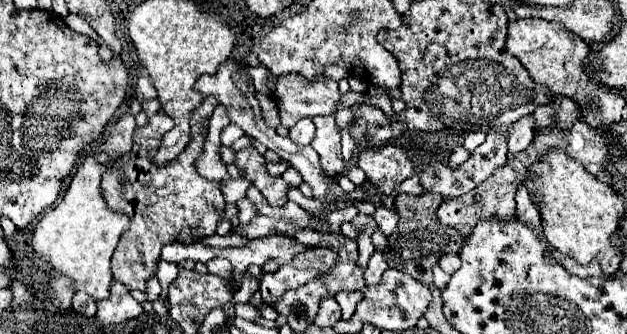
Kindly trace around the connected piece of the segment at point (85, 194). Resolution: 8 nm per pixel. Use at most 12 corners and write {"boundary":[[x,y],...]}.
{"boundary":[[86,155],[38,221],[34,253],[74,291],[108,299],[128,217],[100,195]]}

